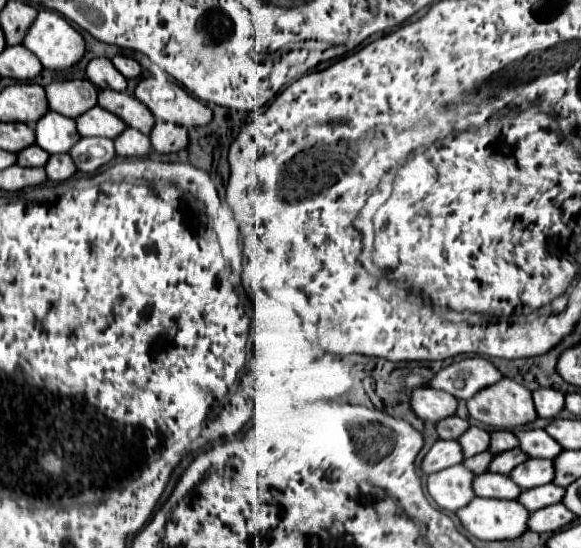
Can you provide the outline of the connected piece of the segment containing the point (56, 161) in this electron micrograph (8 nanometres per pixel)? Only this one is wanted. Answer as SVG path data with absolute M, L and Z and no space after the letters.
M54 154L54 156L50 156L50 160L46 164L46 174L54 182L68 180L74 172L76 172L76 166L74 166L70 154Z

